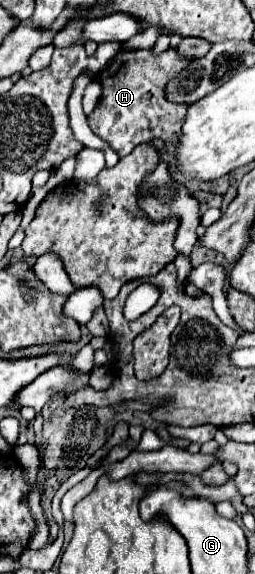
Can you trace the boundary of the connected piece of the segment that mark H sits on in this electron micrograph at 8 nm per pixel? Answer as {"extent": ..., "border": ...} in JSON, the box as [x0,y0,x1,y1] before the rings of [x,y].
{"extent":[87,48,193,156],"border":[[[169,48],[161,54],[153,54],[153,50],[121,50],[109,64],[107,68],[101,70],[99,74],[99,84],[101,84],[101,98],[97,102],[97,108],[93,110],[93,114],[87,116],[91,130],[103,138],[105,142],[111,144],[111,148],[119,154],[119,156],[127,156],[129,152],[133,152],[133,148],[141,142],[153,140],[153,138],[161,138],[163,142],[179,142],[179,134],[181,134],[181,126],[185,122],[185,112],[189,108],[189,104],[175,104],[169,102],[165,98],[165,88],[167,82],[171,78],[175,78],[181,70],[185,70],[189,64],[193,62],[193,58],[179,58],[177,48]]]}

